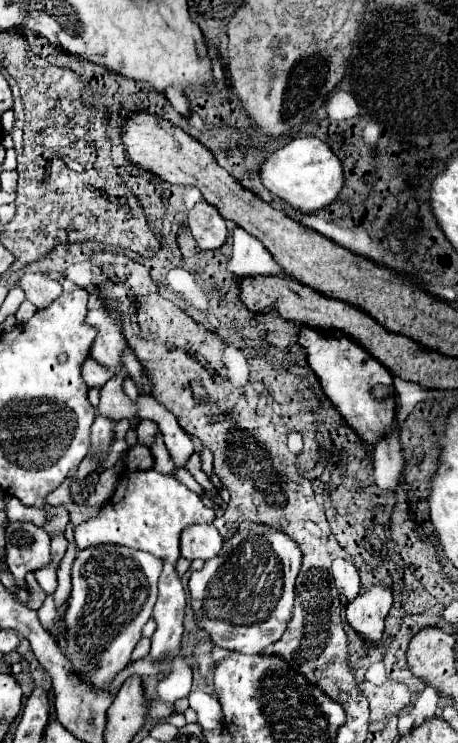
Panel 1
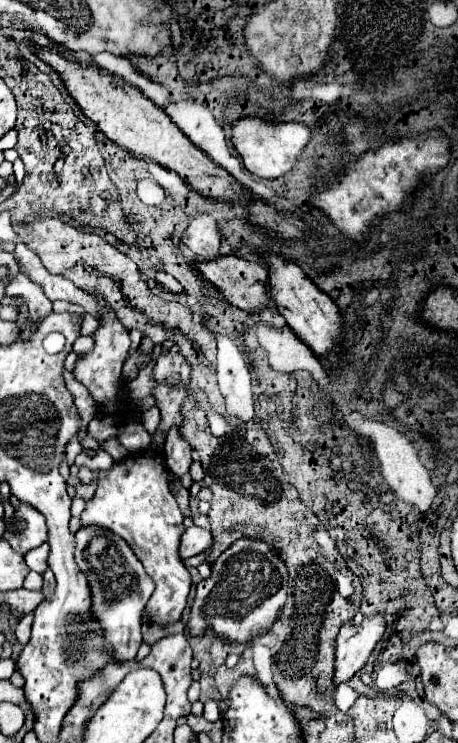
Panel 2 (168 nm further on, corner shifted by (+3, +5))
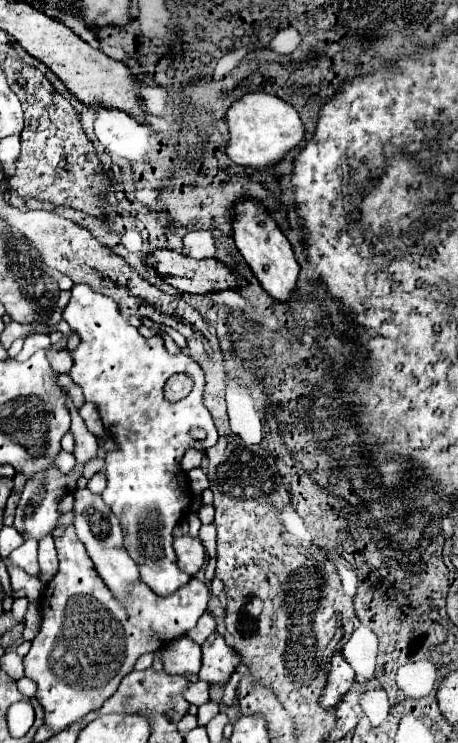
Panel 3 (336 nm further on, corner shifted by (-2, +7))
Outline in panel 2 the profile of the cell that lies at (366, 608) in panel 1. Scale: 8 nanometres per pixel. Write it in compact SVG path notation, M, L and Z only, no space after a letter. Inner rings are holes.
M371 613L365 615L361 623L345 623L337 635L335 649L335 685L349 681L373 653L375 645L385 633L385 615Z

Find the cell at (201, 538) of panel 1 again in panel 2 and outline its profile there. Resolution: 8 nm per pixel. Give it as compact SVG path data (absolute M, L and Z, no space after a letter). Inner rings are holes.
M191 525L191 527L185 529L185 533L183 533L183 537L181 537L179 555L181 555L181 559L199 555L199 553L207 551L207 549L211 547L211 543L213 543L213 535L211 535L209 529Z

